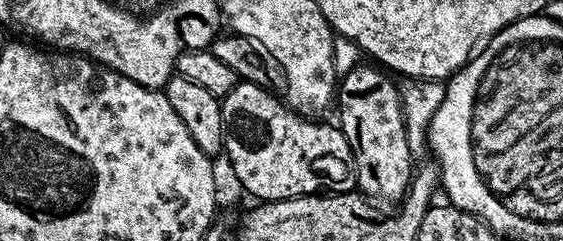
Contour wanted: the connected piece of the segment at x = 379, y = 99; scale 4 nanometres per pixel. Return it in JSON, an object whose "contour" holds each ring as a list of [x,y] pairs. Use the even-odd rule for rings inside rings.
{"contour":[[[375,65],[370,66],[354,67],[349,74],[338,80],[337,123],[353,153],[358,190],[376,200],[399,201],[406,195],[413,174],[413,156],[403,120],[403,100],[399,97],[397,83],[394,83],[396,80],[386,70]]]}

